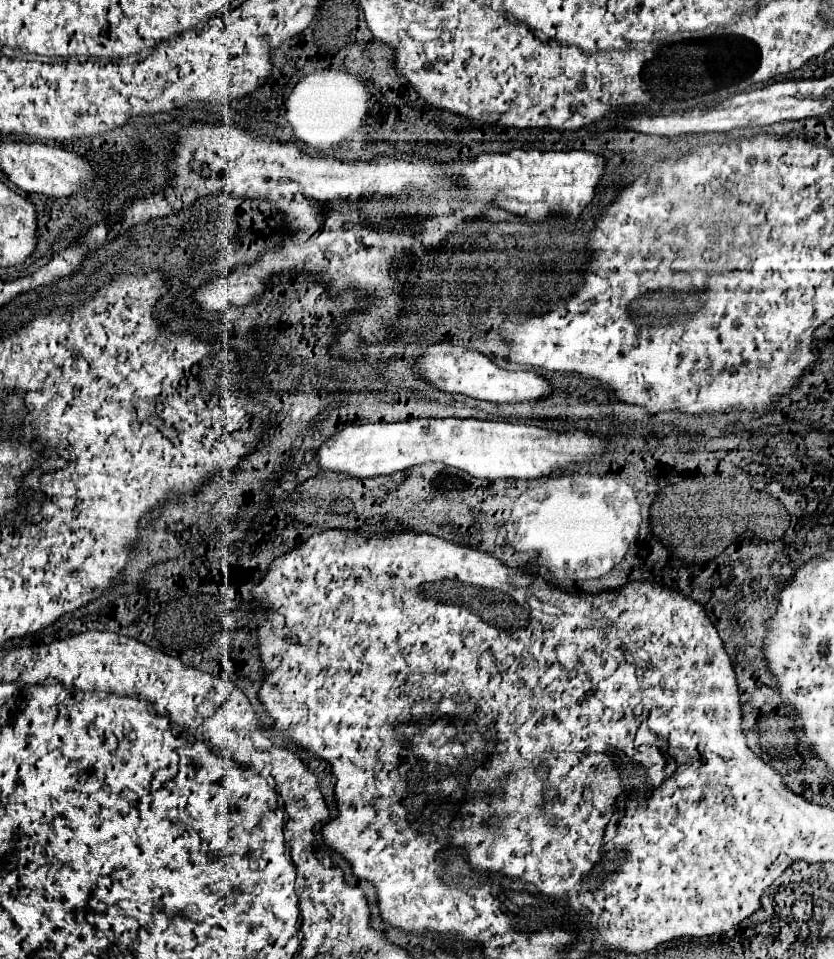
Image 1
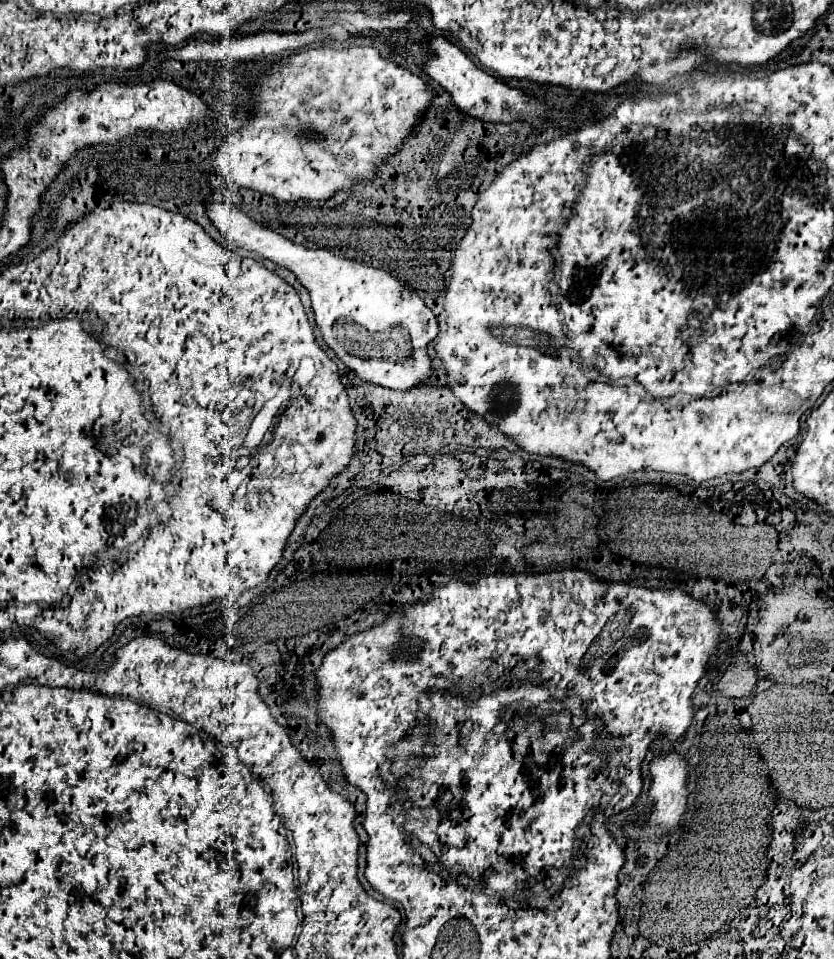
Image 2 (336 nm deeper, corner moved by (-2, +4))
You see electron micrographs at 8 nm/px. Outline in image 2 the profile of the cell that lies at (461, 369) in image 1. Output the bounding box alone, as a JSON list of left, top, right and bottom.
[207,203,439,391]

